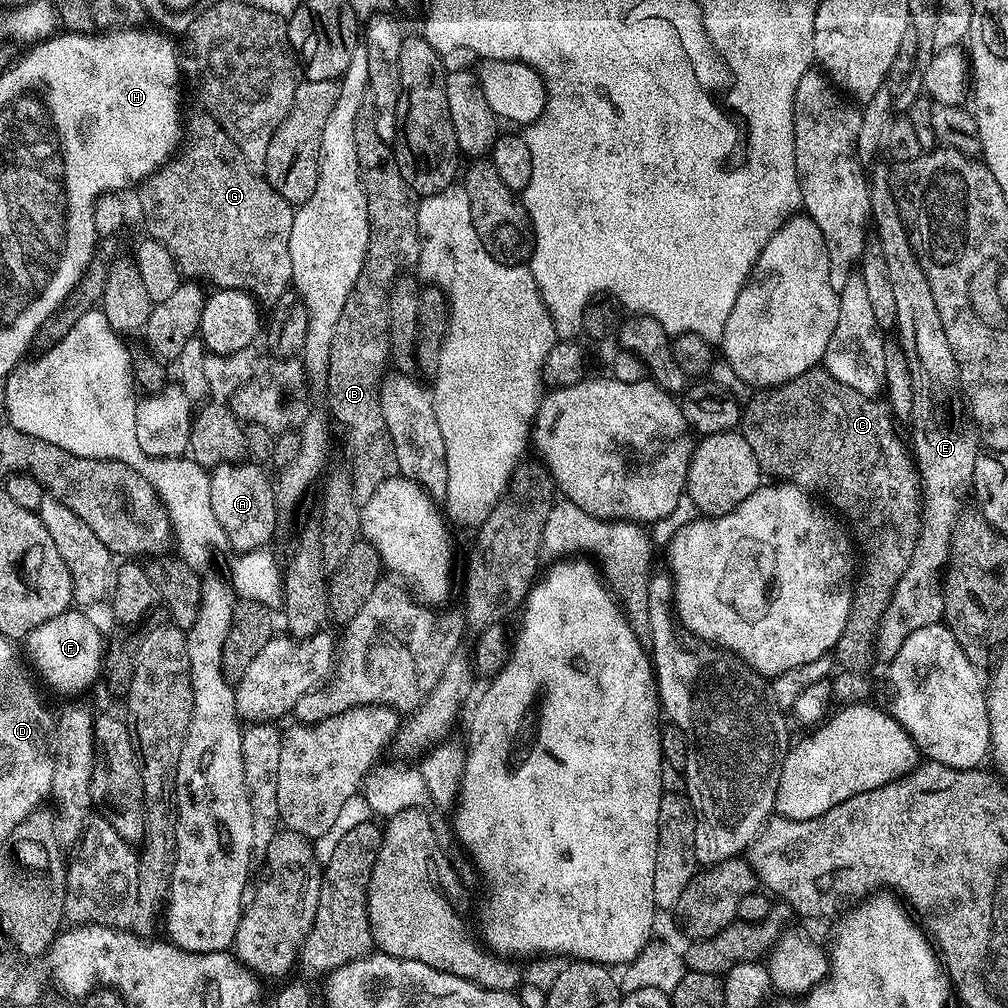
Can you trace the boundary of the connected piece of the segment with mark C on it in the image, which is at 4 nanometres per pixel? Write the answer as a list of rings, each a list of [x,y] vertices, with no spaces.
[[[822,366],[806,370],[806,374],[798,374],[798,378],[790,378],[790,382],[786,382],[785,384],[753,391],[743,405],[742,415],[740,417],[739,431],[743,432],[746,442],[750,442],[750,450],[754,450],[754,458],[758,458],[761,473],[768,475],[769,472],[769,474],[772,475],[769,477],[775,478],[780,482],[791,481],[791,483],[797,484],[798,487],[803,488],[804,491],[809,494],[821,492],[821,494],[829,500],[827,503],[846,521],[847,527],[850,529],[851,535],[858,545],[858,552],[862,557],[862,567],[859,569],[852,589],[852,613],[850,614],[850,618],[846,618],[846,630],[842,630],[842,638],[838,638],[834,649],[835,659],[839,661],[839,663],[841,660],[842,663],[840,664],[846,671],[867,673],[869,669],[871,669],[871,664],[874,664],[876,654],[876,625],[882,618],[886,606],[890,606],[890,598],[894,594],[894,586],[898,582],[898,578],[902,578],[902,574],[906,570],[908,559],[914,550],[916,532],[920,528],[918,476],[914,471],[913,459],[906,451],[905,445],[904,448],[900,445],[892,424],[894,425],[894,417],[892,413],[889,412],[888,405],[883,399],[873,398],[866,394],[858,394],[858,390],[854,390],[850,386],[838,382],[838,378],[834,378]]]

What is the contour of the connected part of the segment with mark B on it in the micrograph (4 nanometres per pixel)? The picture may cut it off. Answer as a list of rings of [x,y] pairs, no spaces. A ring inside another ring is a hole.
[[[359,280],[346,298],[346,307],[338,326],[334,326],[334,342],[328,355],[328,408],[344,427],[344,444],[352,463],[351,483],[357,497],[367,498],[383,482],[397,475],[396,455],[386,428],[380,405],[380,385],[390,368],[392,334],[388,316],[388,299],[392,286],[374,284],[374,280]]]

